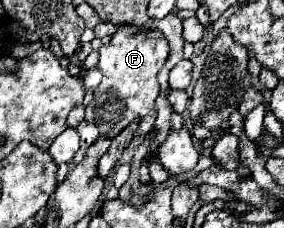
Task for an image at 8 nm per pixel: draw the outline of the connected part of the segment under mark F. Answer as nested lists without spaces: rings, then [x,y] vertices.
[[[123,24],[113,34],[109,46],[103,44],[99,48],[99,54],[101,60],[97,68],[103,72],[103,80],[95,92],[93,104],[85,108],[85,120],[97,124],[101,134],[115,138],[135,118],[143,120],[151,110],[155,110],[155,100],[159,96],[157,72],[169,56],[169,44],[159,30]]]

